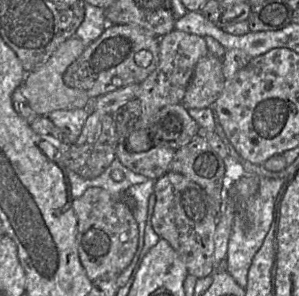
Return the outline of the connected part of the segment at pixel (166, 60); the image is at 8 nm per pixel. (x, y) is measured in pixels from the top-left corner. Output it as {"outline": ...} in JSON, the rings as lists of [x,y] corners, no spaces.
{"outline":[[[172,30],[159,38],[159,61],[155,70],[139,84],[136,97],[143,104],[140,120],[144,120],[144,130],[146,131],[150,116],[156,111],[167,105],[181,104],[184,98],[187,86],[192,78],[197,63],[209,53],[205,37],[196,34],[190,34],[180,30]]]}

